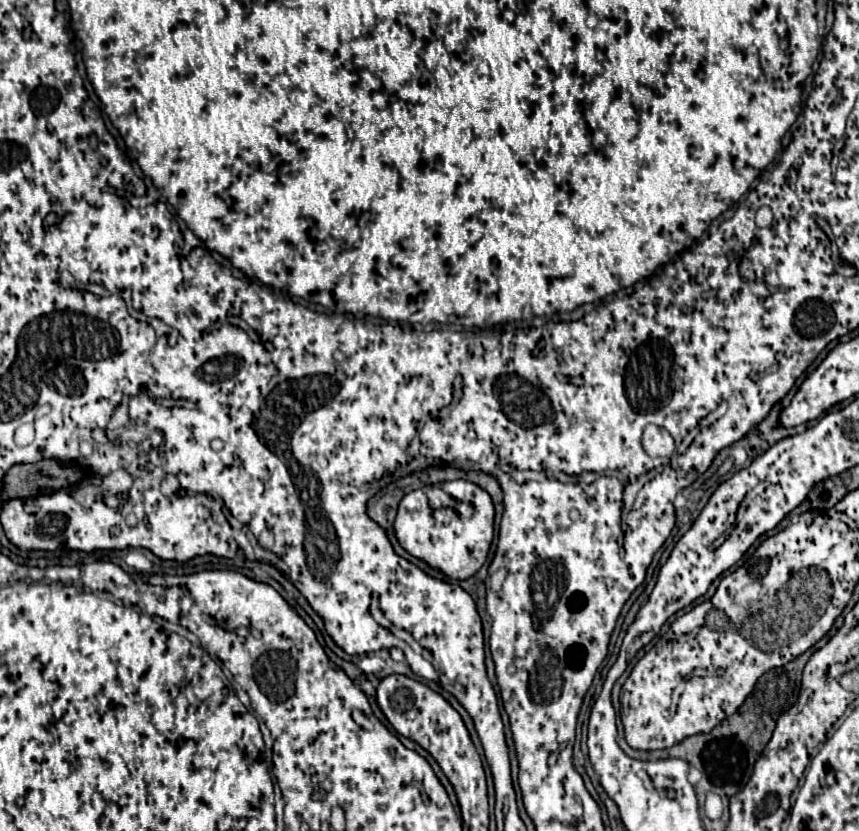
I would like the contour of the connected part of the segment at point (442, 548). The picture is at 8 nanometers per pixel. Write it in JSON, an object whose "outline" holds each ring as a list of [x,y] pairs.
{"outline":[[[453,480],[441,484],[447,494],[453,494],[459,500],[469,500],[475,506],[475,512],[471,518],[465,518],[457,514],[453,508],[431,508],[427,500],[427,488],[409,492],[397,510],[395,518],[395,534],[399,544],[413,556],[425,560],[429,566],[441,570],[453,580],[465,580],[473,576],[483,562],[487,560],[489,546],[493,540],[493,502],[491,496],[477,484],[469,480]]]}

